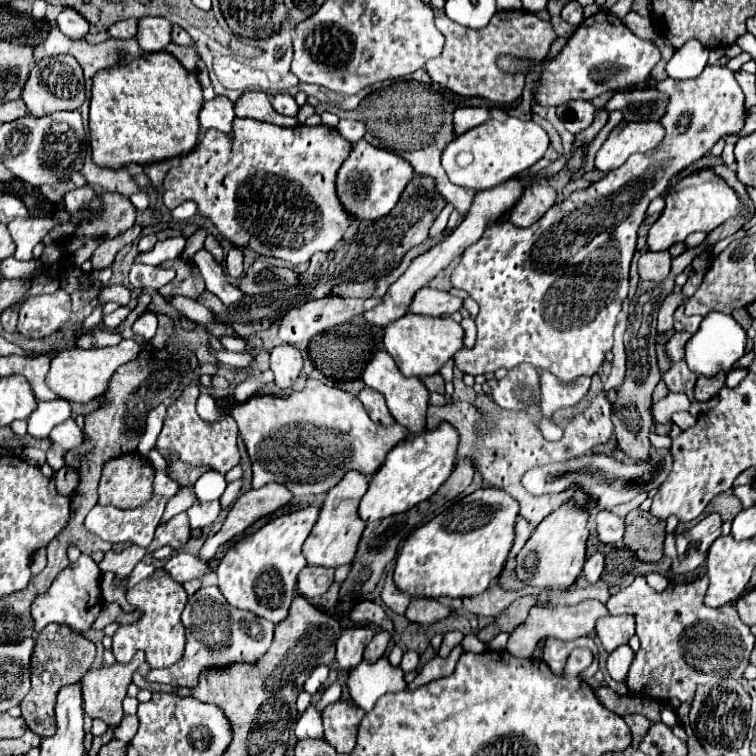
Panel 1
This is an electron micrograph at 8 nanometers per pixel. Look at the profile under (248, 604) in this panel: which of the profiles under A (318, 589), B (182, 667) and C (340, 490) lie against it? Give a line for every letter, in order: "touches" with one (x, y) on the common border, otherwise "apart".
A: touches (296, 578)
B: touches (242, 609)
C: touches (309, 533)

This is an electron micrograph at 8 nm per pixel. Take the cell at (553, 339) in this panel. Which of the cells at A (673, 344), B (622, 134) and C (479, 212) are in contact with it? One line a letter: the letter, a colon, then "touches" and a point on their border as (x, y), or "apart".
A: apart
B: touches (641, 153)
C: touches (482, 235)

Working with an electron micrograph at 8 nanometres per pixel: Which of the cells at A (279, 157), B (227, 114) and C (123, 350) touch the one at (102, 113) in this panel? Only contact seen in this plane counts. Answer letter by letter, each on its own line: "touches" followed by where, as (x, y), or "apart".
A: touches (192, 149)
B: touches (199, 114)
C: apart

